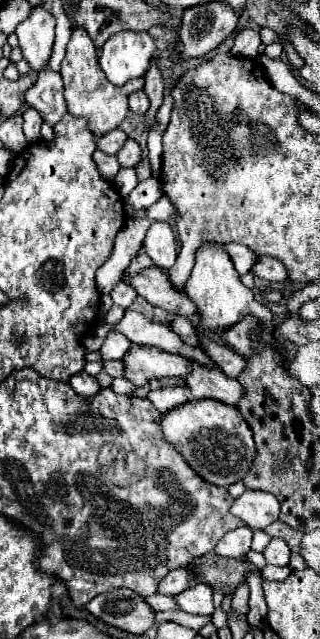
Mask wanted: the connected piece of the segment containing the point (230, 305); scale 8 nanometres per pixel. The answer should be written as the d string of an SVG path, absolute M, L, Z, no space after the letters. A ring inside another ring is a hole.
M204 242L198 250L196 250L196 262L192 268L192 274L184 286L184 292L194 300L194 304L198 306L200 314L202 314L202 324L204 328L218 332L222 328L228 328L230 324L236 324L238 320L242 320L242 316L258 316L262 322L270 322L272 314L270 310L256 302L254 294L250 288L246 288L240 282L240 274L234 270L234 262L230 258L230 254L226 252L226 246L220 242Z

